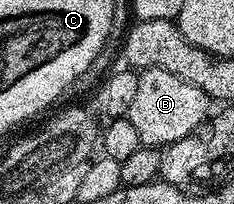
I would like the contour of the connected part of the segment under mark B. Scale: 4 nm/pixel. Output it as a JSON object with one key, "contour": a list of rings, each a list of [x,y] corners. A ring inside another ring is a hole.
{"contour":[[[159,66],[141,71],[138,80],[135,100],[132,101],[128,117],[132,128],[136,128],[143,147],[171,146],[182,138],[191,137],[197,131],[194,129],[202,121],[203,123],[207,121],[211,113],[212,100],[200,88],[196,88],[196,84],[180,76],[172,76],[172,72]],[[206,113],[208,113],[207,118]]]}

